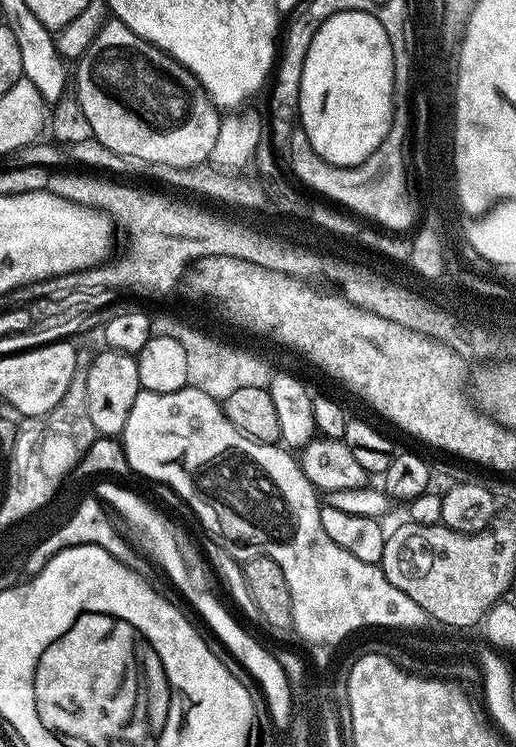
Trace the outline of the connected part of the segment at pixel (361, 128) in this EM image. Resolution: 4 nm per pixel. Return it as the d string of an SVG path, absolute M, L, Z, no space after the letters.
M349 10L326 17L306 53L302 68L299 127L310 138L310 146L323 160L338 166L360 164L386 138L392 125L392 91L398 88L394 70L394 54L384 23L372 12Z

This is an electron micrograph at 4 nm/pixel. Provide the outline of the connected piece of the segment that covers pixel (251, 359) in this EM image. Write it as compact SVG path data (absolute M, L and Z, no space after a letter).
M156 314L151 320L152 336L168 336L178 338L186 352L187 382L189 387L201 390L215 400L223 402L243 387L268 388L272 381L274 368L266 360L246 354L232 346L214 340L168 314Z

